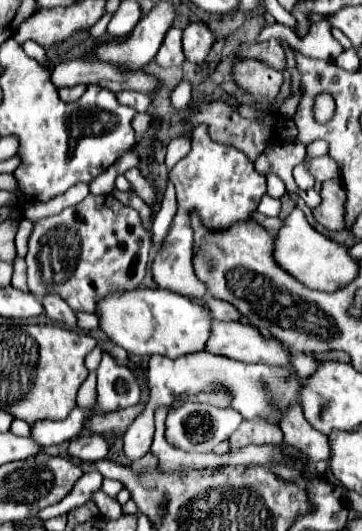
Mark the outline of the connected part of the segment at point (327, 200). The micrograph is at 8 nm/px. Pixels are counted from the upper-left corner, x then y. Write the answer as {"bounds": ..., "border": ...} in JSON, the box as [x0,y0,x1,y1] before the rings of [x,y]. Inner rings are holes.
{"bounds":[313,180,346,231],"border":[[[341,180],[325,181],[321,189],[322,201],[313,210],[313,216],[321,225],[332,231],[341,231],[344,227],[344,203],[346,193]]]}

